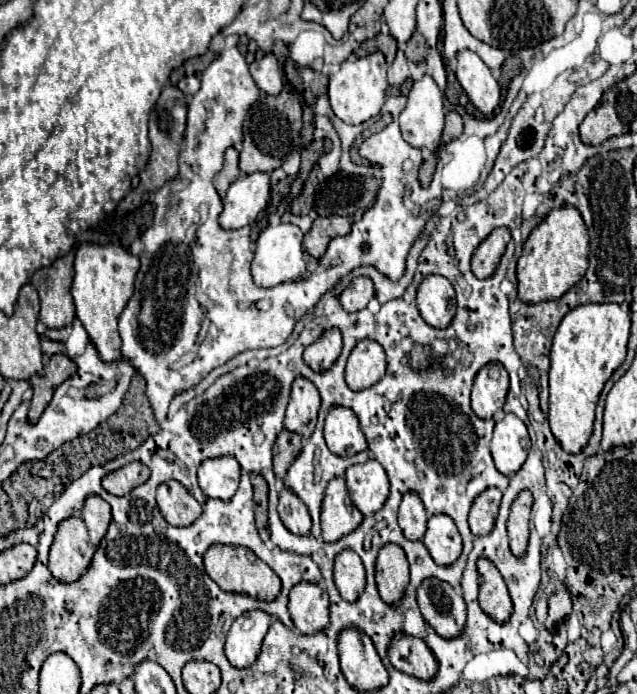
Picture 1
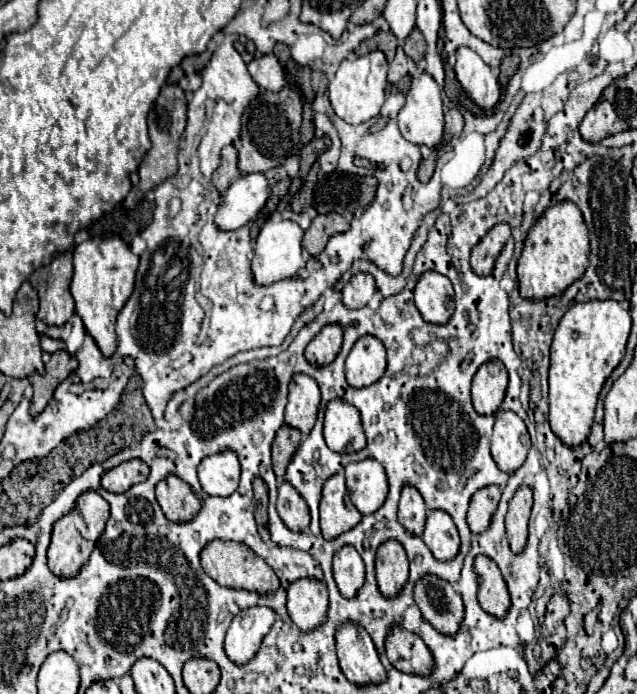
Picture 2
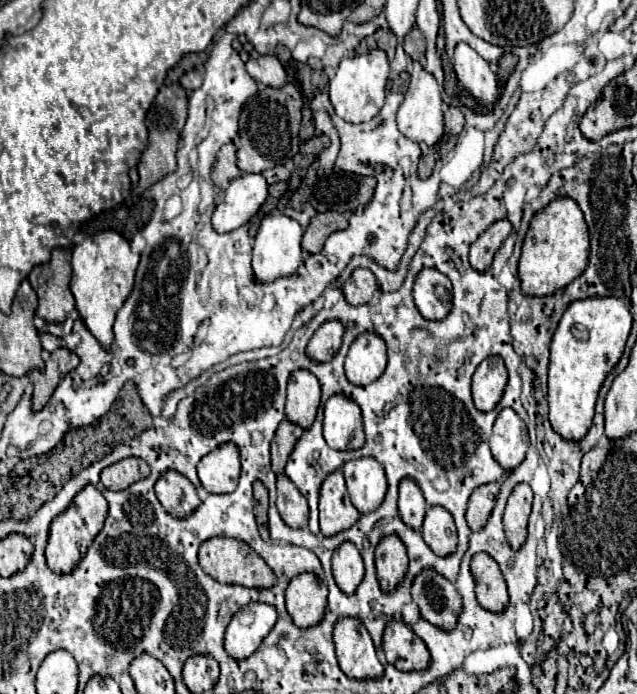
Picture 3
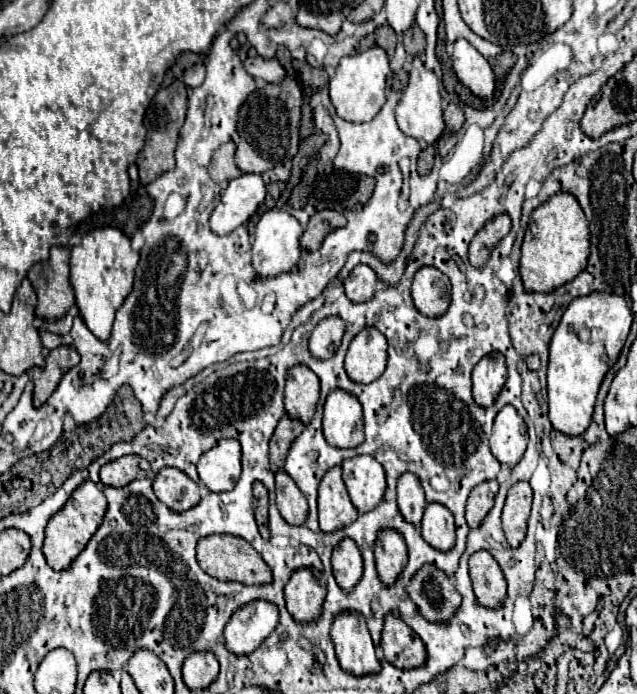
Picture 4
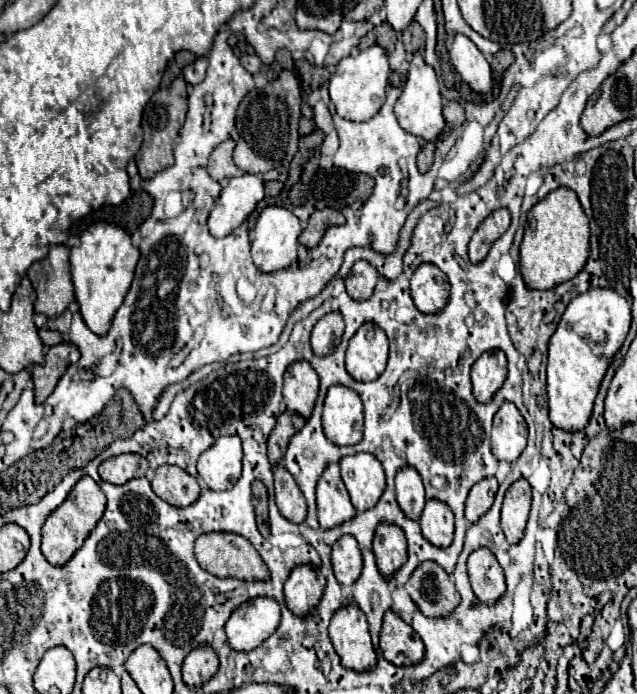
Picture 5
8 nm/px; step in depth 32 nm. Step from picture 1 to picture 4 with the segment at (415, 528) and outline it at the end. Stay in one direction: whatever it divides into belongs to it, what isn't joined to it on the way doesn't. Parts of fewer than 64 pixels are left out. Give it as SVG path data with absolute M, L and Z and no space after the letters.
M410 472L398 478L398 508L404 520L408 520L414 526L420 526L420 516L424 516L426 500L418 478Z

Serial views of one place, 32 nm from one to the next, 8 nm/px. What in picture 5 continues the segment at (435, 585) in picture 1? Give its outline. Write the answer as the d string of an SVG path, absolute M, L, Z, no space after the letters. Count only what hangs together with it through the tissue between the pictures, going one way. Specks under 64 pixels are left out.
M422 562L404 588L428 618L446 618L460 604L454 582L436 562Z

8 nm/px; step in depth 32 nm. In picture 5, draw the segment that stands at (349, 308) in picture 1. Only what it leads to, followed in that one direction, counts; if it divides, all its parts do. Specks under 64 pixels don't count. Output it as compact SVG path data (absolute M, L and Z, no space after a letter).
M356 262L348 272L344 284L354 300L368 300L378 282L378 272L368 262Z

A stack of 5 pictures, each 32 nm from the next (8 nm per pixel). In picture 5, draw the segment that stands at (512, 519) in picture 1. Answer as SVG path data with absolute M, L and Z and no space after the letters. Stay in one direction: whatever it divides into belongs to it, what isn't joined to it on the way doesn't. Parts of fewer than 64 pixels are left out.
M516 480L508 488L502 504L502 530L510 544L518 544L524 536L526 520L530 514L530 502L532 490L528 480Z

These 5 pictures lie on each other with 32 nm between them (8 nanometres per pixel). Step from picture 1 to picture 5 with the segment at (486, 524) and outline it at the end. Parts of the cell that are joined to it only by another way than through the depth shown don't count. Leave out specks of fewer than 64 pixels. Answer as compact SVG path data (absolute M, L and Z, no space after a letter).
M484 478L470 490L466 500L466 520L470 524L476 524L488 512L488 508L494 502L496 490L498 490L496 478Z

